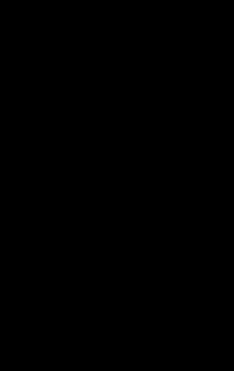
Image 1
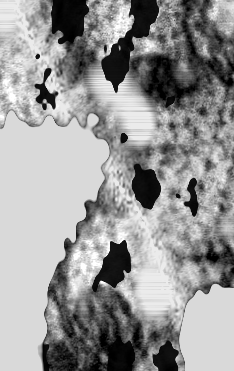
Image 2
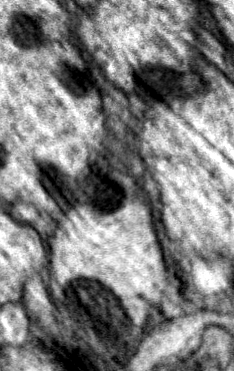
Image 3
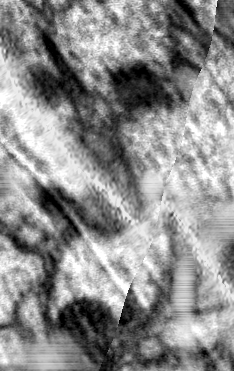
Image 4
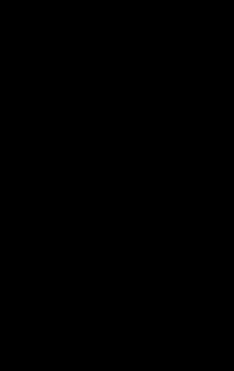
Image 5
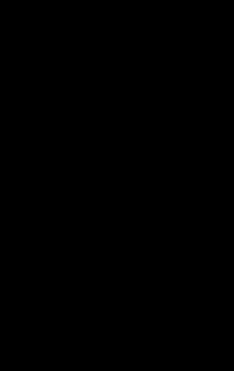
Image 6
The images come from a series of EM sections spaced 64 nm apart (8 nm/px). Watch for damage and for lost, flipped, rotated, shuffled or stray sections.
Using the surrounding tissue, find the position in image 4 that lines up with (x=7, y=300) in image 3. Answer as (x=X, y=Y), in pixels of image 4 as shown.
(x=2, y=326)

